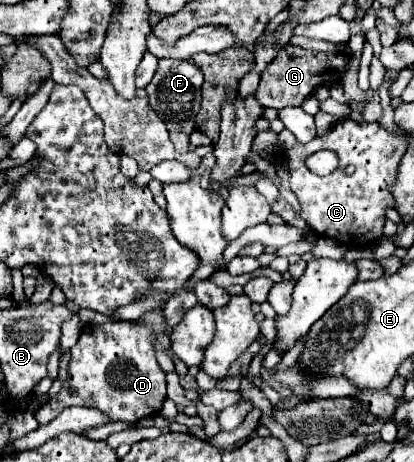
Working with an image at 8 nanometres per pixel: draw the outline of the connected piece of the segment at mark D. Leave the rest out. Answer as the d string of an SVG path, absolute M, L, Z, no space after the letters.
M163 306L143 314L139 320L83 328L77 344L71 348L69 380L63 384L59 394L35 412L37 422L47 424L69 406L99 408L109 416L109 420L123 420L131 424L157 414L167 396L165 372L157 364L153 344L159 340L159 334L169 334Z

